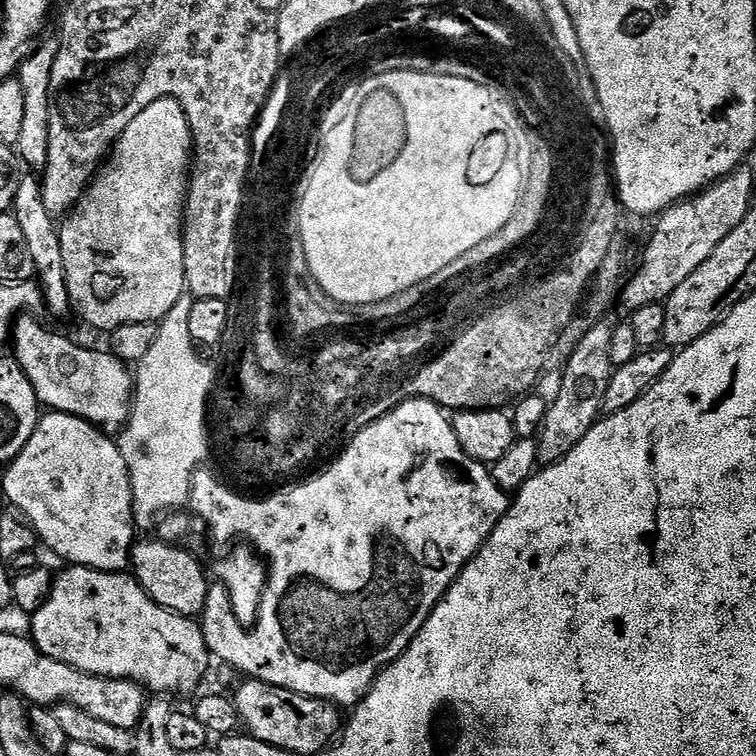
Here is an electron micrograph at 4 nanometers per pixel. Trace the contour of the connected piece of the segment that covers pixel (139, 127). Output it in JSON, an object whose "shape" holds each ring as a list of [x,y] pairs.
{"shape":[[[159,100],[146,106],[146,110],[142,110],[142,114],[138,114],[138,118],[134,118],[134,122],[130,122],[130,126],[126,126],[126,130],[122,130],[122,134],[116,139],[112,151],[103,161],[102,167],[93,176],[92,183],[84,189],[84,197],[76,203],[76,207],[68,213],[66,219],[59,225],[62,262],[66,268],[66,286],[70,290],[72,307],[77,313],[80,311],[81,318],[90,327],[111,330],[130,322],[159,322],[170,313],[170,310],[174,309],[174,304],[178,302],[178,298],[186,295],[184,283],[184,205],[188,198],[190,161],[193,156],[192,131],[188,125],[186,114],[178,101]]]}

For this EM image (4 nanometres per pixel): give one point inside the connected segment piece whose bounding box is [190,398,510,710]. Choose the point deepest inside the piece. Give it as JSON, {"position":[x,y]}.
{"position":[358,556]}

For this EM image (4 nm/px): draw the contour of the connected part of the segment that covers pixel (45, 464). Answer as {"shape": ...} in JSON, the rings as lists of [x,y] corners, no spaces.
{"shape":[[[49,411],[41,415],[30,442],[16,459],[3,469],[7,503],[23,511],[37,537],[69,565],[93,568],[99,572],[124,572],[132,558],[132,545],[138,539],[136,515],[132,513],[132,483],[120,445],[107,431],[81,416]]]}

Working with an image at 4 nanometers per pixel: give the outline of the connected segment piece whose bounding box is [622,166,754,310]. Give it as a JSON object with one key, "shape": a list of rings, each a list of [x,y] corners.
{"shape":[[[741,166],[717,180],[712,187],[659,213],[656,229],[644,248],[640,269],[627,277],[622,288],[622,298],[624,296],[628,310],[667,301],[668,295],[678,290],[678,286],[682,286],[682,282],[686,282],[686,278],[690,278],[690,274],[694,274],[694,270],[698,270],[698,266],[718,250],[718,242],[722,242],[722,238],[726,238],[742,218],[746,218],[753,204],[752,172],[748,166]]]}

